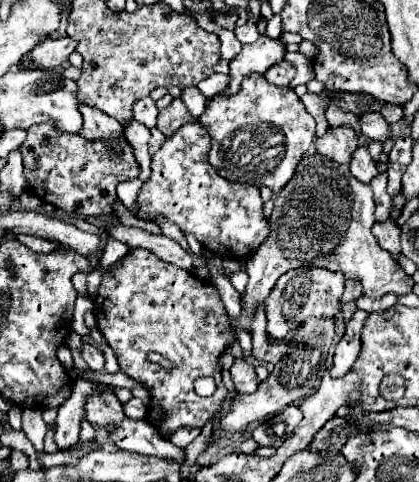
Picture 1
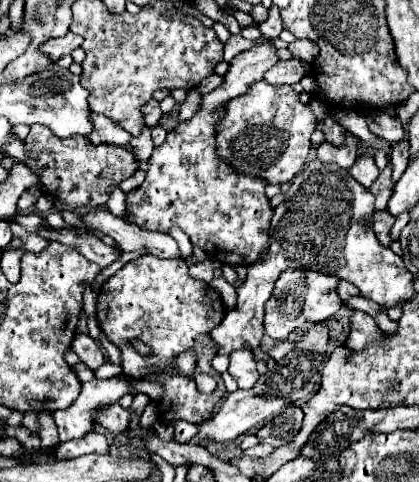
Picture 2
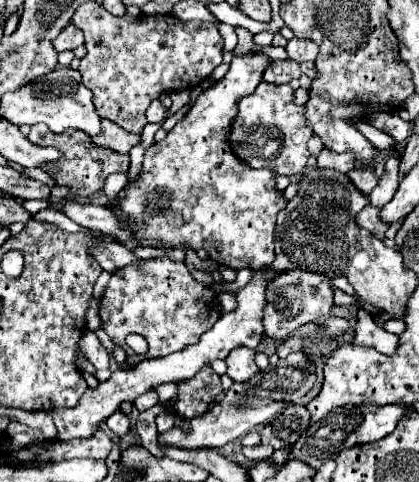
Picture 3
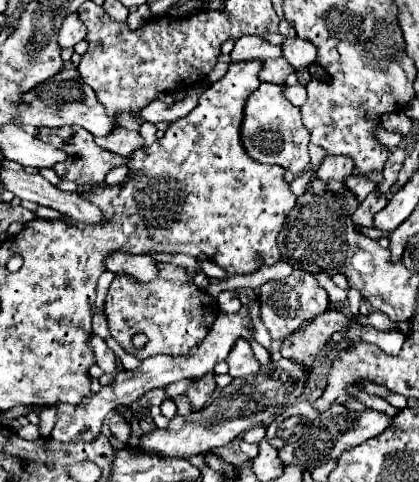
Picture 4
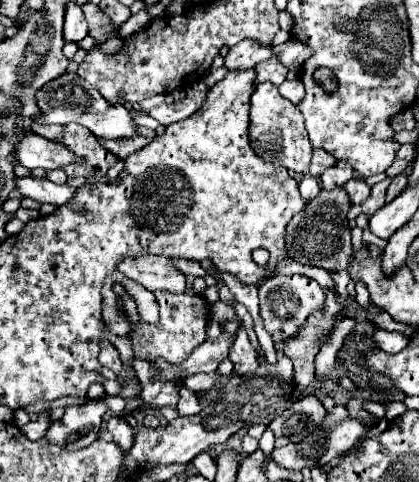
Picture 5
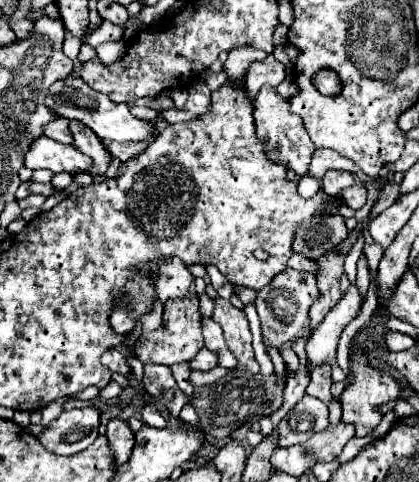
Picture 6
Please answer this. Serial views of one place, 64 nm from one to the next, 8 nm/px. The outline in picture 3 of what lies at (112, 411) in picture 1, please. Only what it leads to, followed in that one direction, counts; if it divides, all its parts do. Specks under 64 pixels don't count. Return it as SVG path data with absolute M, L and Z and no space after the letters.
M120 410L114 412L114 414L106 420L106 424L108 424L108 428L110 428L118 438L124 438L124 436L128 434L128 430L130 430L130 418L128 418L126 414L122 414Z

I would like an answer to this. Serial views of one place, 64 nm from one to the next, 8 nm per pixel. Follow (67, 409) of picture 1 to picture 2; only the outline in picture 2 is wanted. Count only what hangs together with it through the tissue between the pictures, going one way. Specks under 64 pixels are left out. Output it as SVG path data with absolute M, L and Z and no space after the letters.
M118 374L114 378L106 380L92 380L84 382L80 396L76 398L76 404L72 408L52 412L60 442L72 440L72 438L84 438L94 428L94 414L114 402L118 402L126 394L134 394L134 386L130 384L134 378L126 374Z

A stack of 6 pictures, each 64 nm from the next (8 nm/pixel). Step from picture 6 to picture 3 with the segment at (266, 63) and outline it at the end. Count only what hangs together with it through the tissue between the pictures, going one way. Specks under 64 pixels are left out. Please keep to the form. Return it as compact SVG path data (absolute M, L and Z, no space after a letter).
M272 60L268 68L264 70L262 80L270 84L286 84L294 78L300 78L300 74L308 74L310 78L316 78L318 75L314 62L294 62L294 60Z

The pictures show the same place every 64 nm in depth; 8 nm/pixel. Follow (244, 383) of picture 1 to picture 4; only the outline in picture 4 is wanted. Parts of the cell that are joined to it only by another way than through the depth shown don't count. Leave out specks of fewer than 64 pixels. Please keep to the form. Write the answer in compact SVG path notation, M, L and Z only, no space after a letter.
M238 340L234 344L226 362L230 366L228 374L232 378L244 378L244 376L248 376L260 368L260 362L256 360L256 356L254 356L254 352L246 340Z

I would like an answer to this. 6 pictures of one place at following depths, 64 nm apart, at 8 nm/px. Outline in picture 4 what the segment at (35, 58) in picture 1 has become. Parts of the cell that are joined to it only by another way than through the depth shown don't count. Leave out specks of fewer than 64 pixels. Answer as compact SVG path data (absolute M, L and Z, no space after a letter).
M76 12L68 14L68 18L64 18L64 24L60 28L58 44L62 48L70 48L70 46L76 46L80 40L84 40L84 36L86 36L86 28L84 28L84 22L80 20L80 16Z

